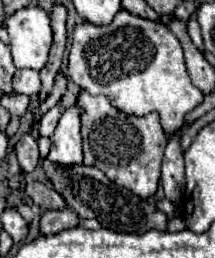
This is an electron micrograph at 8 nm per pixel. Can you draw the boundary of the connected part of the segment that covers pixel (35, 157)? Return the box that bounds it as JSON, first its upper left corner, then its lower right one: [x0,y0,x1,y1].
[16,134,40,172]

